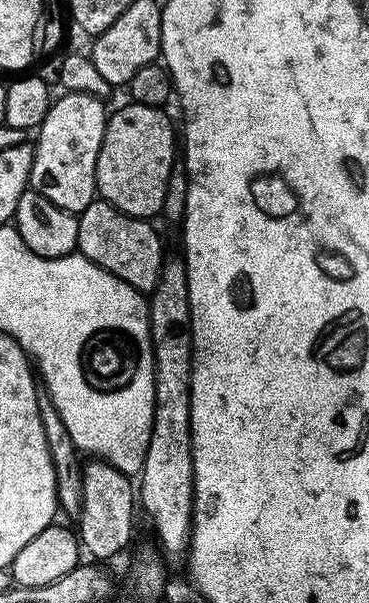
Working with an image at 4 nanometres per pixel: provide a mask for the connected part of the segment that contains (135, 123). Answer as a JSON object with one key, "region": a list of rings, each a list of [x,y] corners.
{"region":[[[129,101],[128,106],[108,114],[108,123],[104,125],[102,148],[98,152],[96,165],[96,188],[99,197],[123,214],[132,218],[152,220],[161,213],[166,195],[166,184],[170,175],[171,165],[178,156],[178,130],[172,127],[165,111],[158,106],[147,106]]]}

